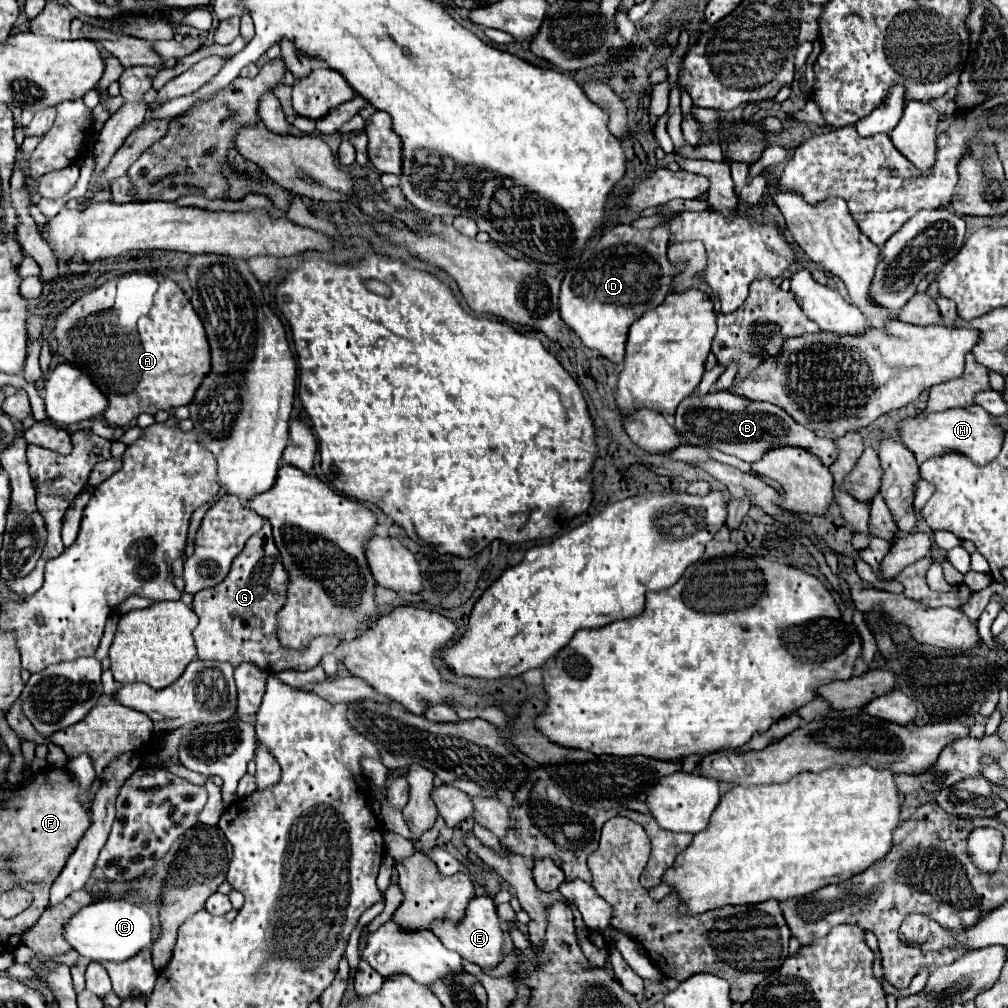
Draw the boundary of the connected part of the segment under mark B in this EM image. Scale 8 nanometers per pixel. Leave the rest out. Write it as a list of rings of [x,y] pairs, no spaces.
[[[713,392],[705,396],[689,396],[675,412],[675,430],[693,446],[721,450],[749,464],[763,458],[779,446],[799,446],[819,456],[825,466],[835,460],[835,444],[829,438],[819,438],[805,426],[797,424],[783,408],[769,402],[753,402],[733,392]]]

